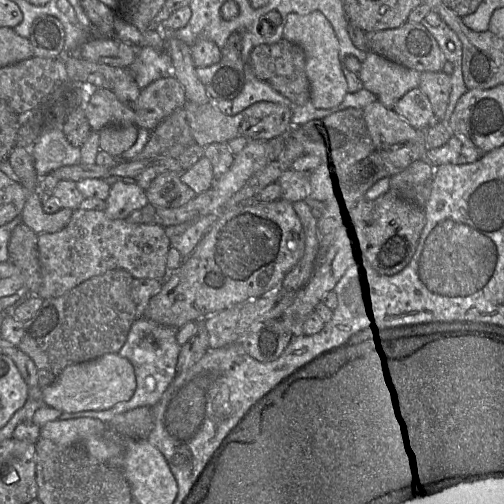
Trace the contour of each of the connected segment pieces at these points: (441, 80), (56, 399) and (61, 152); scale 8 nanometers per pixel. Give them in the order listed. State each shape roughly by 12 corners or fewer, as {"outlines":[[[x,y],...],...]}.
{"outlines":[[[421,72],[420,90],[435,121],[442,121],[451,93],[451,75]],[[116,353],[67,366],[41,389],[61,412],[101,411],[136,389]],[[60,125],[45,127],[30,149],[39,178],[81,163]]]}

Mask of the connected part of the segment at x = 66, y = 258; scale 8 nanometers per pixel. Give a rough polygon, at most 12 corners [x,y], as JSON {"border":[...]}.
{"border":[[74,210],[37,237],[42,284],[58,298],[114,269],[166,276],[165,228]]}

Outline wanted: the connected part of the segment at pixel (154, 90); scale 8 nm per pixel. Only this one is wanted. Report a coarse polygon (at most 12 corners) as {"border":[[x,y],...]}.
{"border":[[173,76],[140,90],[135,125],[152,131],[186,103]]}

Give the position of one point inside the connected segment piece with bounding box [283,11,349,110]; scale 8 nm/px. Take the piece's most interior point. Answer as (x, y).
(313, 32)

